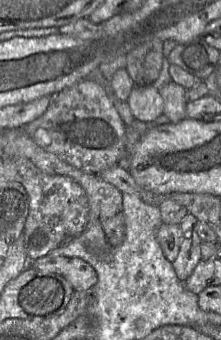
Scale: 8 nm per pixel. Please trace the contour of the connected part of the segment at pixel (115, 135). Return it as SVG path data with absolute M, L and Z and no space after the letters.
M86 78L51 96L50 104L37 119L24 127L44 150L68 164L95 175L119 163L126 146L126 125L106 90Z

